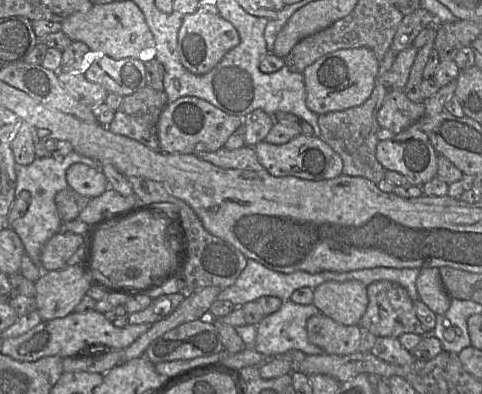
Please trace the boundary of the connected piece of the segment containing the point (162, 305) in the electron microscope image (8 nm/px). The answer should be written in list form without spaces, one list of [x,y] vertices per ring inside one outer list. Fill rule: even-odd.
[[[181,293],[161,295],[152,299],[150,305],[142,311],[126,313],[112,323],[114,326],[124,328],[134,324],[154,324],[168,317],[184,300]]]

